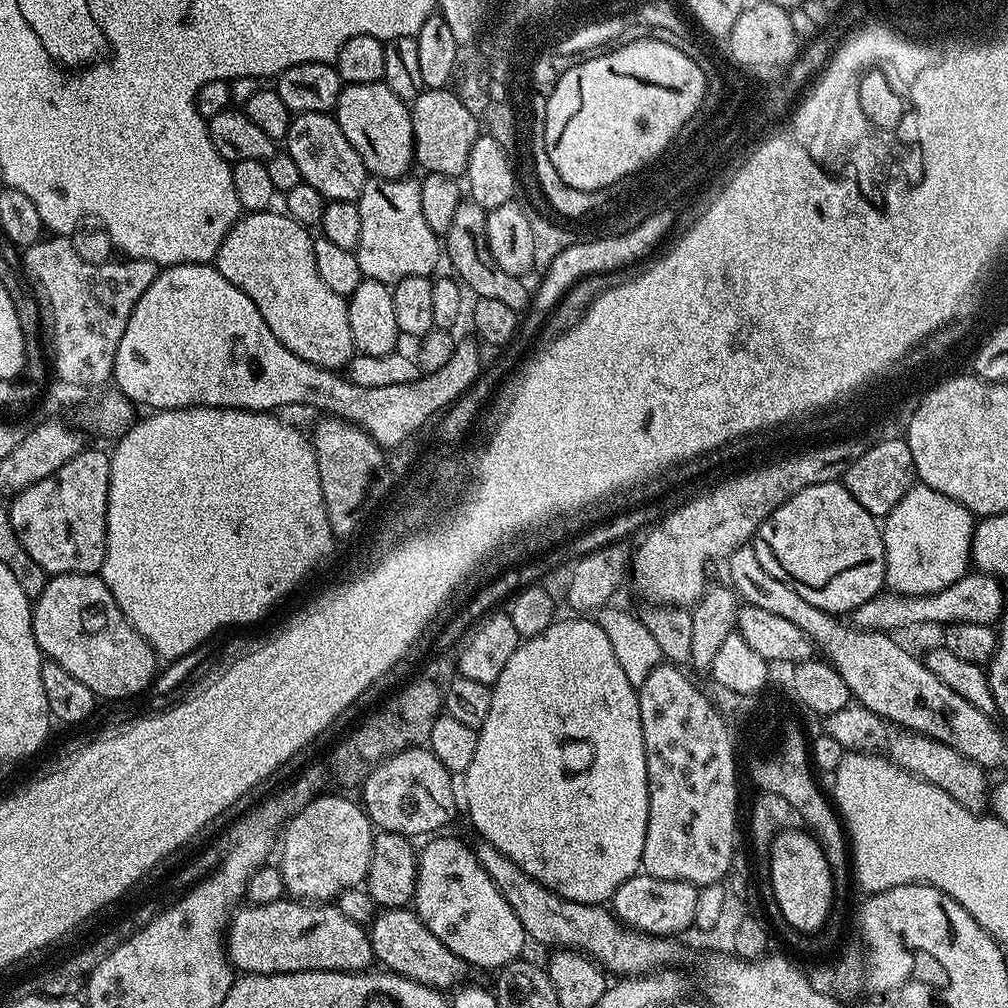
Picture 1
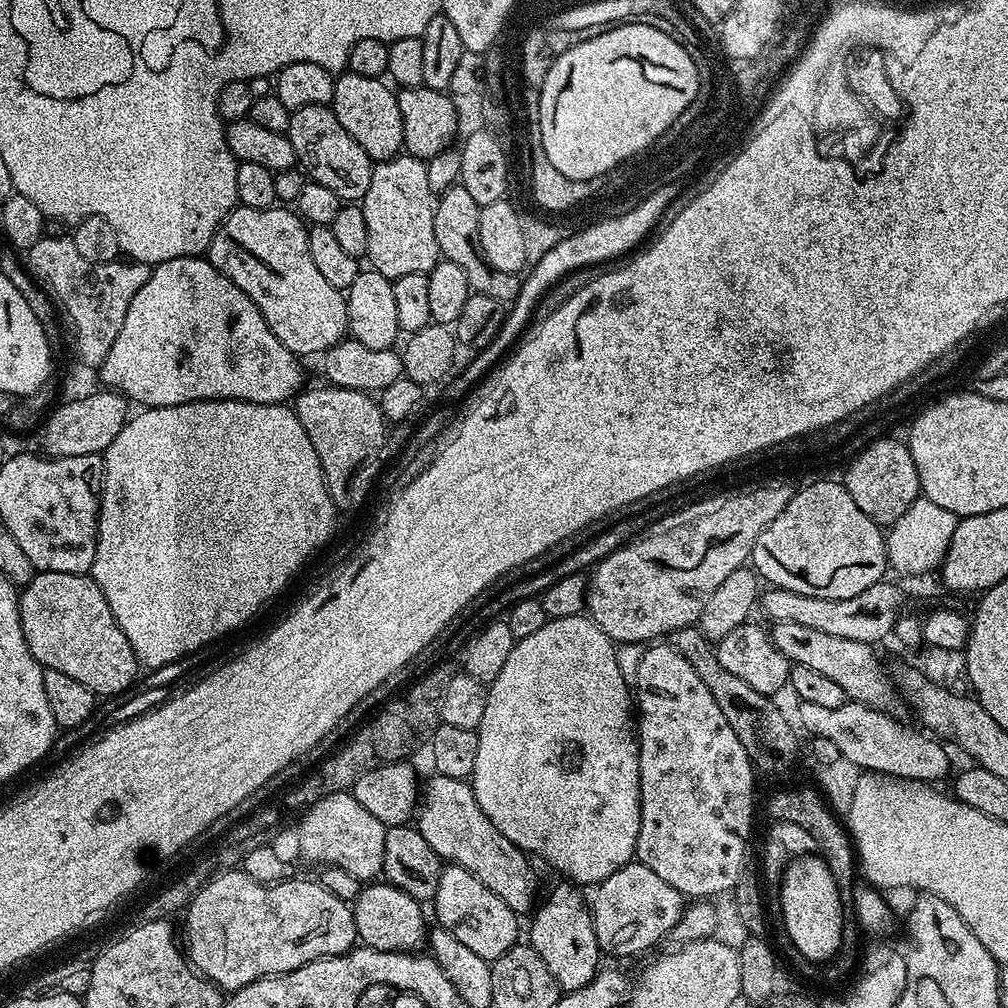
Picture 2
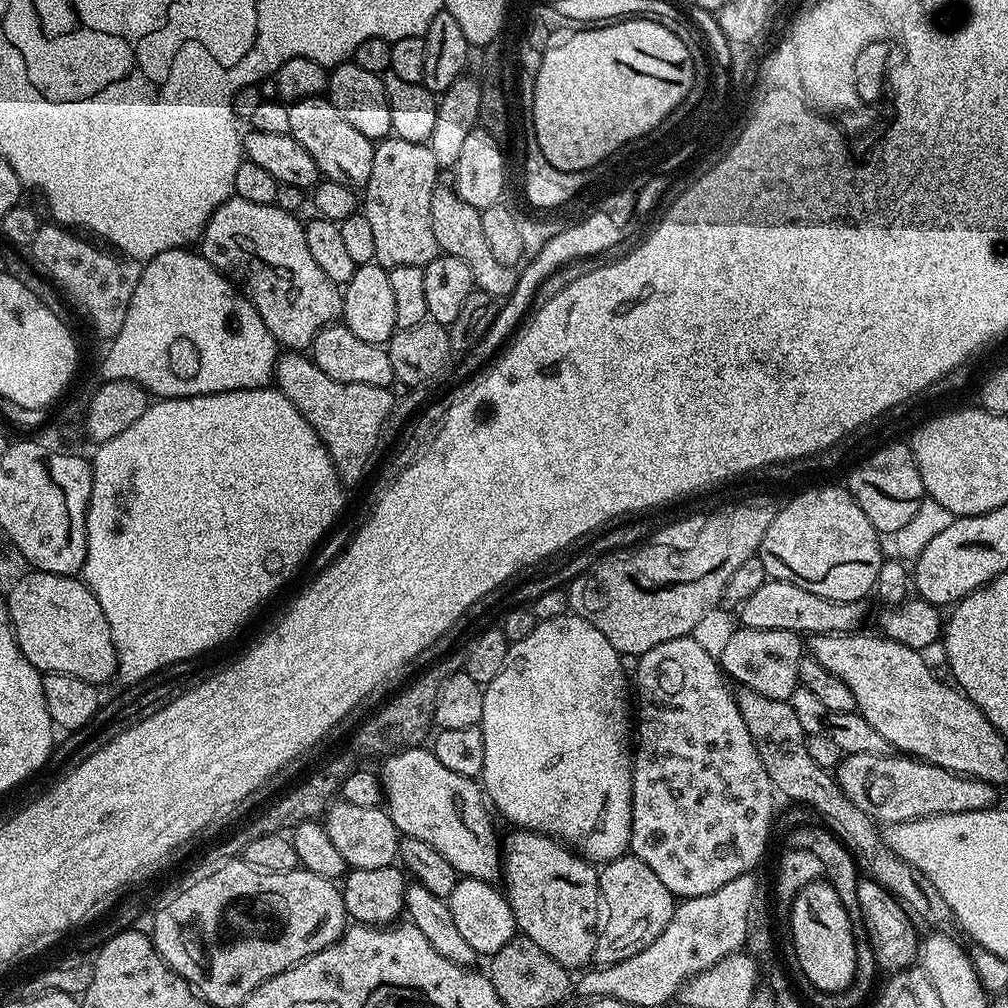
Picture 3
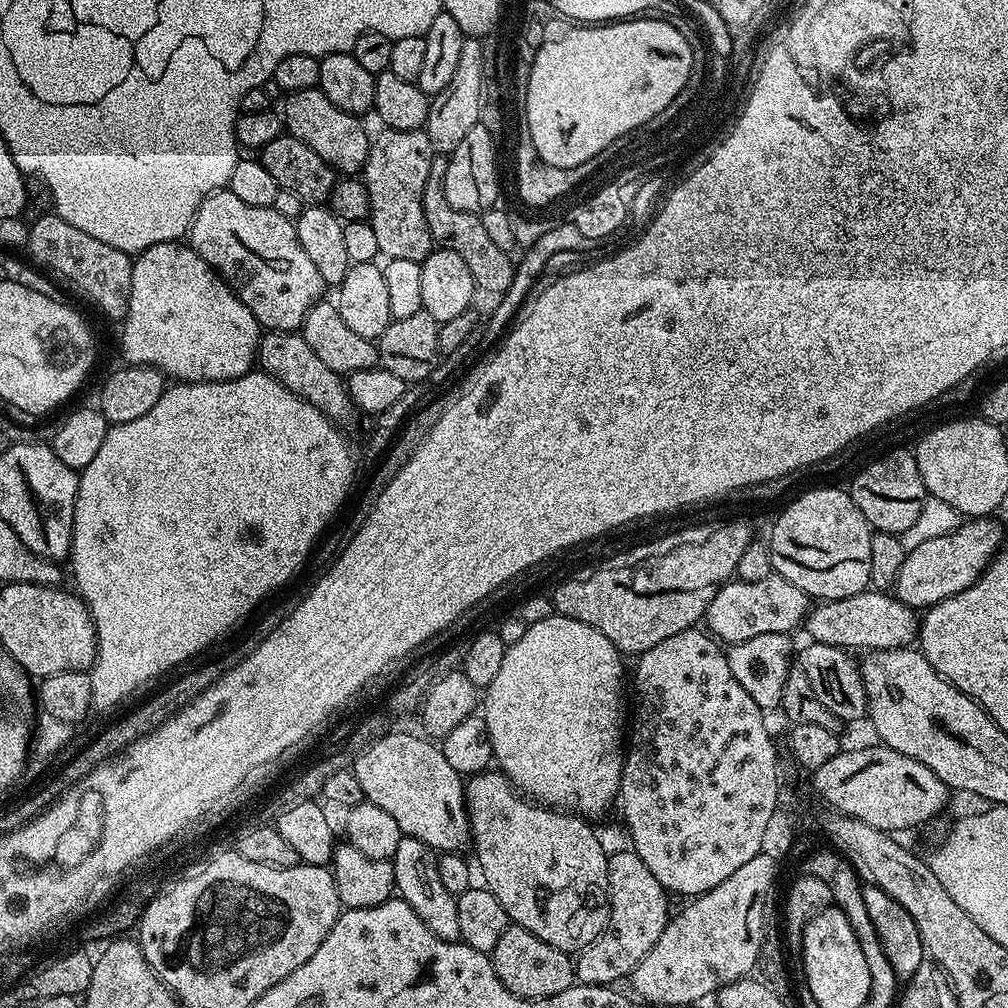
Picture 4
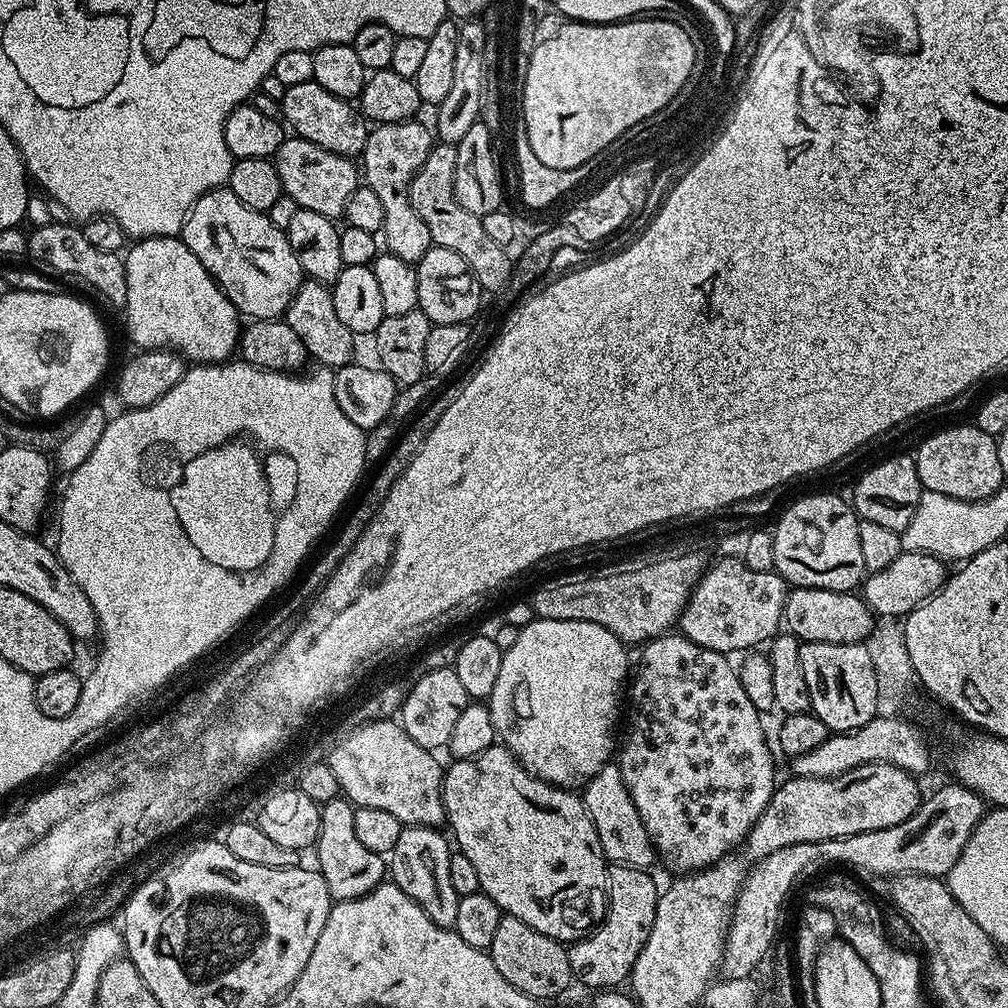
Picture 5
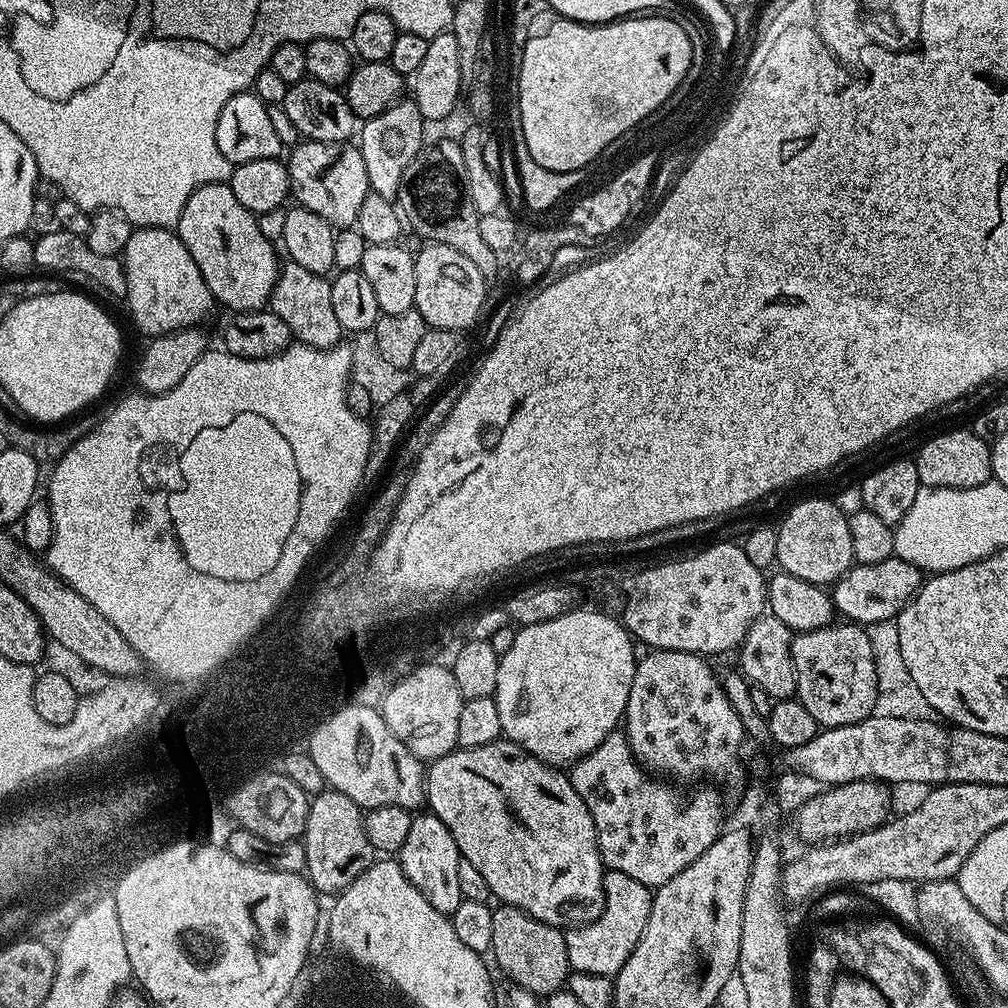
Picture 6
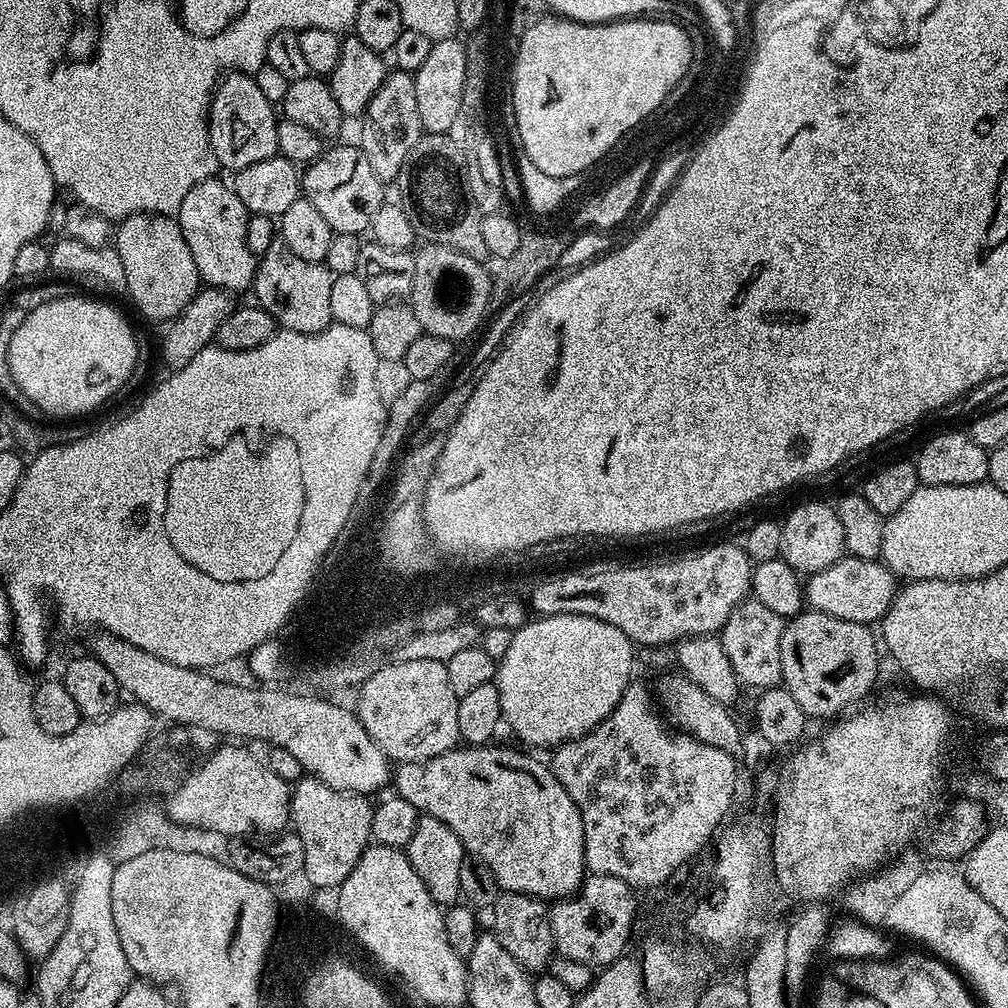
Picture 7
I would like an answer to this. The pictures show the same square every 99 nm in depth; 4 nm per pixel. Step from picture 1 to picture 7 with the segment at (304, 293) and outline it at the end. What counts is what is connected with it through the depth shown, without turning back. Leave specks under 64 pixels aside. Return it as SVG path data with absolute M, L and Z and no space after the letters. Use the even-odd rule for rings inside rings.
M220 178L198 182L190 190L190 194L186 194L186 198L182 198L182 206L178 213L182 238L186 242L186 246L190 246L190 255L194 257L194 266L198 266L198 274L207 287L222 288L233 294L239 294L243 288L251 289L252 279L256 277L258 257L254 255L246 242L246 222L249 215L246 206L242 206L236 191L225 181L223 184Z

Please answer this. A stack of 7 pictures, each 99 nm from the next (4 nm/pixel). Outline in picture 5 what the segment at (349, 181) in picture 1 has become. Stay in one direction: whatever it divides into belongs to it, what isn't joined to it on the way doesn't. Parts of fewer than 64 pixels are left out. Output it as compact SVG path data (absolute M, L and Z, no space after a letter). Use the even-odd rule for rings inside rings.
M316 80L286 88L280 106L283 123L289 129L292 127L291 131L306 142L314 142L314 146L322 146L322 150L349 158L359 157L363 153L370 131L365 117L349 101L330 94L330 90L322 90Z

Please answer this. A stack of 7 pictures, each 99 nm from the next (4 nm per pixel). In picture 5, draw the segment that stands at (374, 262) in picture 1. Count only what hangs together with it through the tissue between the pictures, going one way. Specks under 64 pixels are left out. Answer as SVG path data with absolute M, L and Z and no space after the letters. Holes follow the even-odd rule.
M419 119L403 120L402 122L390 122L389 124L376 124L368 133L368 141L362 153L362 180L374 194L378 194L378 202L382 202L382 214L384 215L384 227L382 229L382 244L390 254L402 258L406 263L415 266L430 249L433 242L430 238L430 230L426 230L426 222L418 218L414 206L410 206L408 187L414 178L414 174L426 162L426 154L430 154L434 143L433 133L424 124L419 124Z

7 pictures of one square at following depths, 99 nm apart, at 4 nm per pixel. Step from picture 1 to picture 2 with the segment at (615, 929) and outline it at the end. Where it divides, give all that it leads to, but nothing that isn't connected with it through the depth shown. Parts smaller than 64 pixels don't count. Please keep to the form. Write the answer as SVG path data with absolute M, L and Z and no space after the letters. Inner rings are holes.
M439 774L433 777L429 784L423 785L415 828L426 842L430 842L430 850L434 850L441 861L470 870L470 874L474 874L486 890L498 894L498 898L502 898L517 917L527 917L538 904L536 872L528 865L529 853L514 846L514 842L510 842L510 838L506 838L506 834L502 834L486 814L482 814L482 806L478 806L478 798L474 798L474 790L468 780Z

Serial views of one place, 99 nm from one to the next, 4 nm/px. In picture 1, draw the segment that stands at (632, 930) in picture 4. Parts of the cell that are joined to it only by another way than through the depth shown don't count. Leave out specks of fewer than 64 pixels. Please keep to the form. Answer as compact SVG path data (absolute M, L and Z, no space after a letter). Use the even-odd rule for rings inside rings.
M637 874L618 886L611 898L610 908L620 923L627 924L629 928L647 932L649 936L672 938L680 934L676 932L684 932L695 925L699 893L700 888L690 882Z

